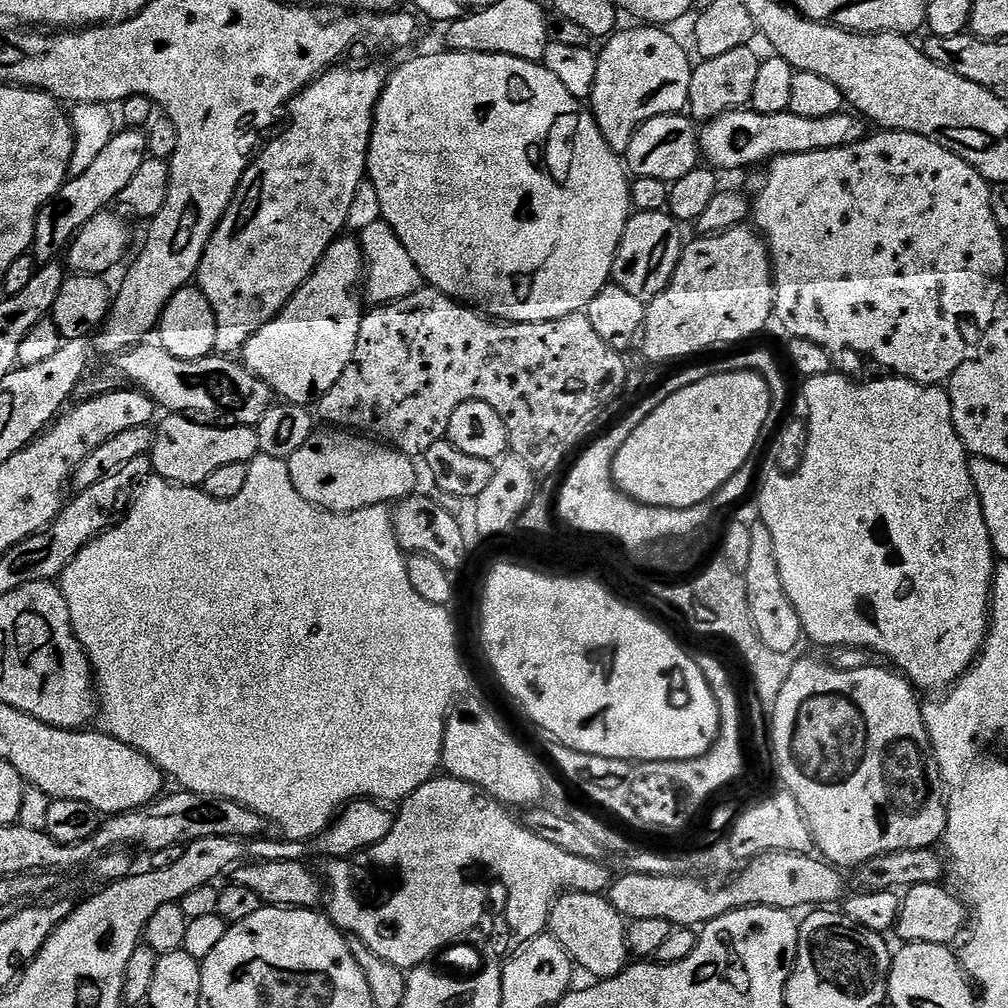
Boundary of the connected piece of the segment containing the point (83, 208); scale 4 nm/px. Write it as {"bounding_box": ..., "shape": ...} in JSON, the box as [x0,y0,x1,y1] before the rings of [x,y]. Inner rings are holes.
{"bounding_box":[31,129,148,265],"shape":[[[123,129],[112,136],[109,145],[98,154],[84,174],[65,181],[58,194],[40,208],[35,222],[31,251],[37,265],[50,264],[65,251],[80,228],[115,203],[118,194],[130,184],[139,166],[148,158],[147,135],[139,129]]]}

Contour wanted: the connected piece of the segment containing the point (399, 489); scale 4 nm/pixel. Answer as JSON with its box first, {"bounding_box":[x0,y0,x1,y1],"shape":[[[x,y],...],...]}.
{"bounding_box":[287,426,417,512],"shape":[[[335,426],[323,430],[325,432],[313,431],[306,446],[302,446],[302,450],[294,450],[294,454],[287,460],[294,490],[298,490],[306,502],[327,512],[357,512],[363,508],[395,505],[417,491],[413,457],[364,434],[353,434]]]}

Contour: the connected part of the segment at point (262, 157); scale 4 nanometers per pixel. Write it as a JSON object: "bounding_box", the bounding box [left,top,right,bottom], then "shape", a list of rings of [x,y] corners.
{"bounding_box":[198,66,389,354],"shape":[[[333,66],[329,68],[315,82],[307,84],[301,92],[297,92],[292,97],[290,105],[292,121],[289,122],[288,129],[277,140],[269,139],[259,155],[253,159],[251,166],[245,170],[242,182],[234,194],[222,222],[218,222],[218,226],[202,254],[202,262],[198,273],[198,287],[214,310],[217,353],[236,354],[244,349],[246,342],[250,342],[250,338],[254,338],[254,334],[258,334],[258,330],[262,330],[262,326],[266,326],[266,322],[273,320],[286,307],[288,299],[308,281],[312,271],[320,264],[320,259],[324,257],[326,250],[336,240],[340,239],[342,233],[347,229],[348,215],[350,214],[350,205],[354,202],[354,194],[358,190],[360,183],[366,178],[372,123],[376,117],[376,107],[380,101],[384,83],[388,81],[389,73],[387,71],[383,72],[380,68],[344,67]]]}

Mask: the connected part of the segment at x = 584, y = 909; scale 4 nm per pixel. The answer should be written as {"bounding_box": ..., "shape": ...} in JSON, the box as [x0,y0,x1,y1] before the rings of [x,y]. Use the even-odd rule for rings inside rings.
{"bounding_box":[547,892,630,980],"shape":[[[564,892],[555,897],[547,917],[547,931],[567,950],[569,958],[577,969],[585,968],[596,980],[608,980],[611,976],[619,976],[628,967],[630,953],[626,942],[628,933],[626,921],[618,914],[618,910],[614,910],[607,895],[594,892]]]}

